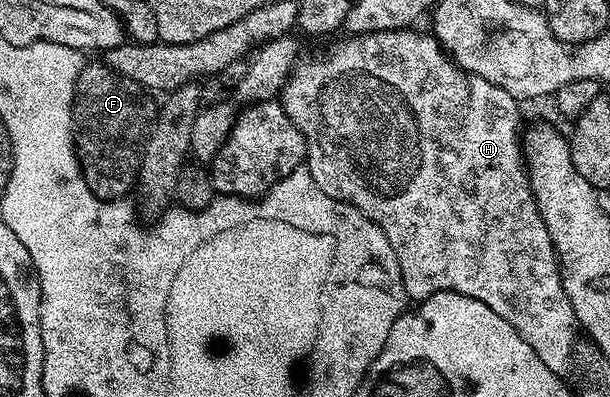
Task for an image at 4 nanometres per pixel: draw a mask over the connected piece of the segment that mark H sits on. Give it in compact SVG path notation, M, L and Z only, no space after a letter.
M397 28L387 32L369 32L363 36L351 35L346 38L350 40L336 45L334 52L328 53L323 60L310 60L302 65L299 63L287 75L280 93L280 103L306 143L305 167L309 168L316 186L320 186L324 194L358 208L372 222L376 222L380 230L384 230L384 238L388 238L388 242L392 242L392 250L396 250L400 278L411 301L424 301L437 292L455 292L476 298L476 302L484 302L488 310L493 310L497 316L504 318L504 322L511 324L516 334L520 334L520 338L524 338L524 342L536 350L540 362L544 362L552 374L569 377L570 367L574 368L576 364L574 343L580 337L580 325L568 294L564 294L558 255L552 246L552 238L548 238L548 226L544 226L544 218L538 209L534 191L530 188L530 174L526 171L522 155L524 123L518 113L519 101L508 94L508 90L500 90L500 86L492 86L492 82L465 72L442 51L442 45L433 35L426 33L425 36L422 32L414 31L418 30Z

